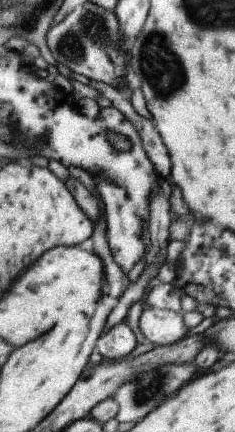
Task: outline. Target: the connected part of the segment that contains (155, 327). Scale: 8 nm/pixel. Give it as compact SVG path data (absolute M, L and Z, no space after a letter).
M156 308L145 309L139 319L139 329L145 340L156 346L169 346L192 333L183 325L182 311L176 313Z

